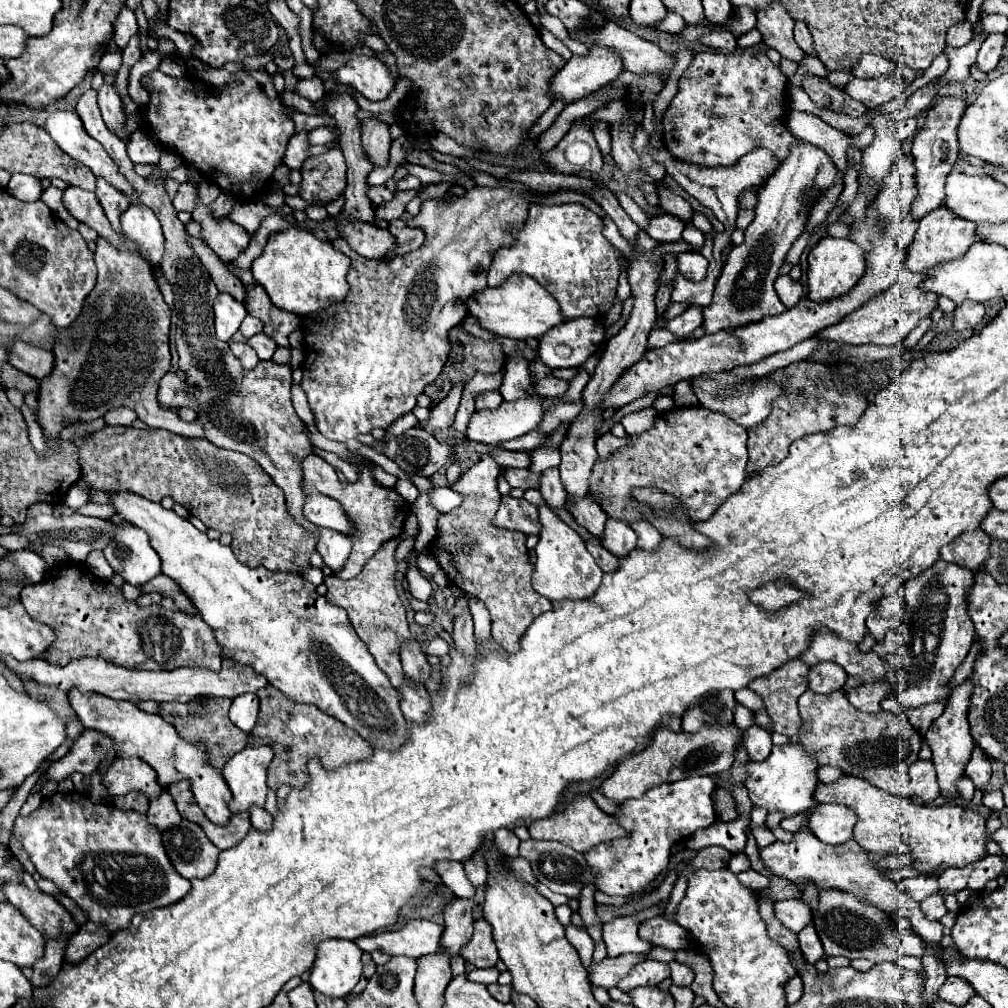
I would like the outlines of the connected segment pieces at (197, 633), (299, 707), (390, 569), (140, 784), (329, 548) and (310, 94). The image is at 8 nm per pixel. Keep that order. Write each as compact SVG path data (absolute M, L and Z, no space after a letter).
M86 563L54 565L42 583L26 585L20 591L20 601L34 621L54 629L56 639L44 653L44 661L54 665L68 665L82 657L102 657L128 669L208 667L218 671L222 667L222 649L202 617L168 611L160 605L138 607L116 585L96 577Z
M266 685L258 691L260 719L252 731L252 735L270 737L274 741L274 759L268 767L268 787L278 789L284 783L292 787L304 787L308 783L306 759L310 757L318 757L326 769L336 769L338 765L360 761L372 755L372 745L354 729L342 725L338 719L326 715L314 705L288 701L288 697L278 691L280 689L274 689L272 685Z
M390 539L386 541L376 555L364 565L364 569L360 571L360 575L356 575L354 579L342 579L338 575L330 575L324 579L326 587L328 587L328 601L346 609L348 611L348 619L352 623L352 627L356 629L358 637L366 643L368 651L372 653L372 657L376 659L376 665L388 675L390 683L394 687L402 685L402 665L400 665L400 643L404 643L406 639L410 639L410 631L408 631L408 621L406 621L406 611L402 601L398 599L396 593L396 571L398 571L398 561L394 557L396 549L398 549L398 539Z
M116 757L106 773L100 773L100 777L110 795L126 795L128 791L138 789L152 799L158 797L162 791L156 781L156 771L152 771L150 765L140 761L138 757Z
M322 529L322 537L320 537L320 543L316 545L316 551L322 555L324 563L334 571L338 573L350 551L352 551L352 539L344 533L336 533L332 529Z
M312 77L310 81L300 81L296 87L296 93L310 101L318 101L326 91L324 91L324 83L318 77Z

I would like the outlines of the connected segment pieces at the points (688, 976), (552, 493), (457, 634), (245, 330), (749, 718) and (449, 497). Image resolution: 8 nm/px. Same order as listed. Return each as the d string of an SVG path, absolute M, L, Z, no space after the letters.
M672 961L668 963L670 965L670 979L674 985L680 985L680 987L690 987L692 981L694 981L694 973L690 967L678 963L678 961Z
M558 467L546 469L540 477L540 493L550 507L562 507L566 503L566 489L560 481Z
M464 611L454 619L454 631L452 637L456 641L456 647L466 655L476 655L478 645L474 639L474 627L472 627L472 615L470 611Z
M246 315L244 321L242 321L242 325L240 325L240 333L242 333L246 339L254 337L256 333L262 333L262 321L256 319L256 317L252 317L252 315Z
M736 705L734 723L736 723L736 727L740 729L740 733L742 733L742 737L744 737L744 733L754 725L754 713L752 713L750 709L742 707L742 705Z
M434 487L430 499L432 499L432 505L434 505L440 513L448 513L448 511L460 507L462 501L464 501L464 497L460 497L458 493L452 493L450 487Z

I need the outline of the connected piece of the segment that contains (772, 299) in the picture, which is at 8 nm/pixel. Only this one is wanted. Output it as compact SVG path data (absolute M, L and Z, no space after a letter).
M798 139L798 143L790 147L790 155L782 161L780 169L776 169L776 173L758 189L756 217L744 231L746 239L742 245L730 251L722 275L716 281L714 299L710 307L704 309L706 333L756 323L768 315L778 315L786 311L786 305L774 291L774 281L778 277L780 265L784 263L784 255L788 253L792 243L802 235L810 217L806 197L808 193L804 191L826 191L834 187L838 179L842 179L842 173L826 151L802 139Z

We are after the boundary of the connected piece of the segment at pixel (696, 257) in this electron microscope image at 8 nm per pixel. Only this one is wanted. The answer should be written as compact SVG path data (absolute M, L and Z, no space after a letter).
M694 251L688 253L680 253L678 255L678 271L690 279L690 281L702 281L706 277L706 269L708 269L708 261Z

